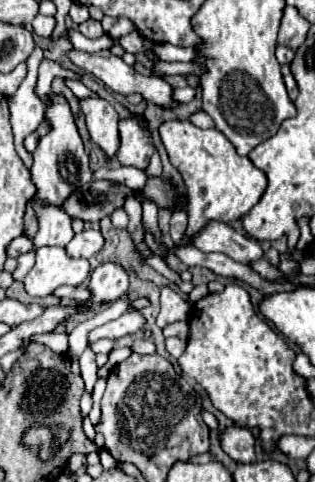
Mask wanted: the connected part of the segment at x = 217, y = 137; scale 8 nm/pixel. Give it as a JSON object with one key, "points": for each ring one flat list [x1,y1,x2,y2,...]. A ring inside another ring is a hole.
{"points":[[173,119,159,125,159,137,167,149,173,167,181,173,185,183,189,213,187,239,211,219,223,223,241,219,261,199,267,187,265,173,257,169,249,161,249,157,239,157,233,143,215,127,199,129,191,121]]}

